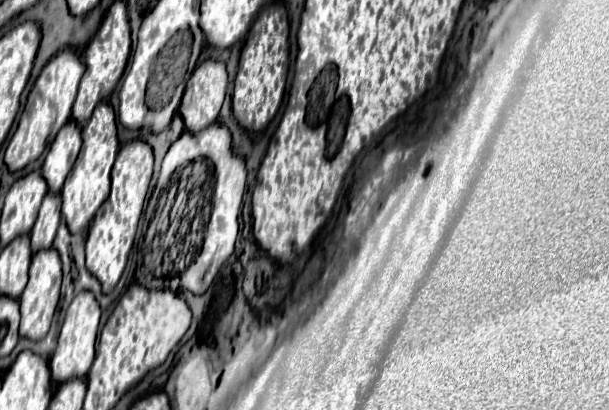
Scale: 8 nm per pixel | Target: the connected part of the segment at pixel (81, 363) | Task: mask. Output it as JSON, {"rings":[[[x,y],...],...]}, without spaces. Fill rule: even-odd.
{"rings":[[[82,290],[74,296],[66,310],[64,324],[60,328],[58,336],[58,346],[50,358],[50,372],[56,382],[64,382],[68,378],[86,378],[92,360],[94,360],[94,342],[96,342],[96,332],[98,332],[98,320],[100,320],[100,306],[90,290]]]}

